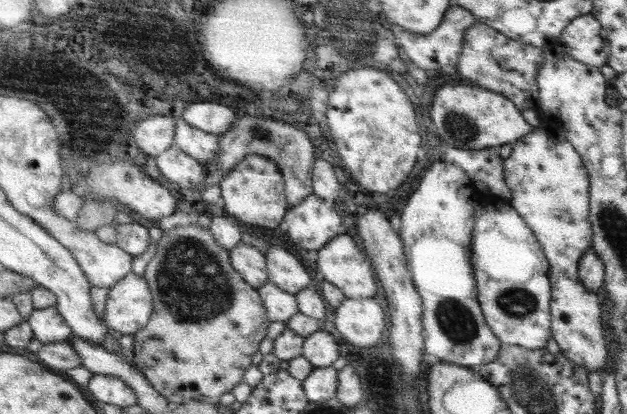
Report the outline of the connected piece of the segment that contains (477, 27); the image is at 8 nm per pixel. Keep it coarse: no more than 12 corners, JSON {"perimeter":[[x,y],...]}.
{"perimeter":[[487,24],[463,32],[455,70],[537,110],[541,48]]}

